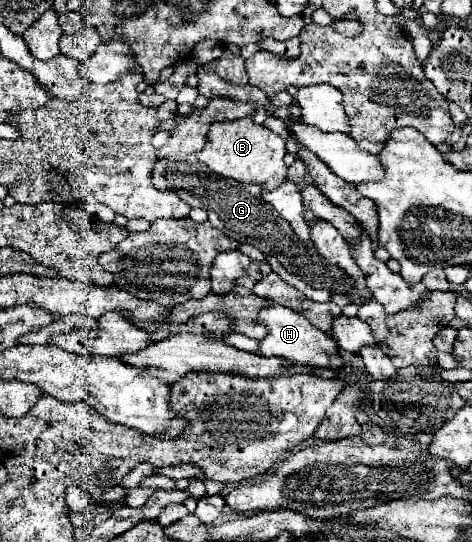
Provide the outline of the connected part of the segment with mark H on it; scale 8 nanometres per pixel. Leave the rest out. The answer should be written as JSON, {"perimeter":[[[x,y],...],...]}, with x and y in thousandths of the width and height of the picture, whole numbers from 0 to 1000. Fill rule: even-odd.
{"perimeter":[[[572,563],[547,577],[547,592],[564,596],[568,603],[568,618],[551,629],[551,651],[559,659],[585,655],[585,659],[602,659],[614,666],[631,666],[640,673],[674,677],[674,681],[725,681],[729,677],[729,666],[716,655],[716,637],[699,629],[699,622],[691,622],[686,611],[665,603],[636,577],[597,563]]]}

